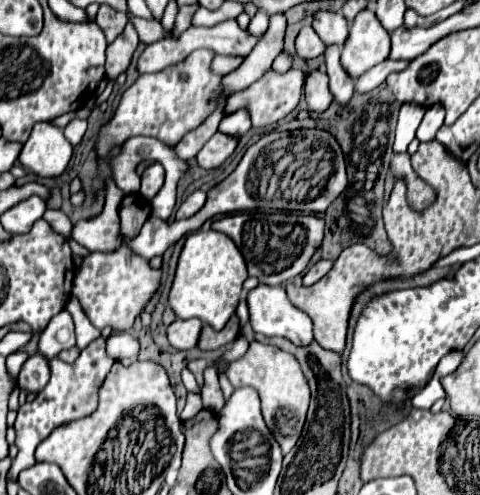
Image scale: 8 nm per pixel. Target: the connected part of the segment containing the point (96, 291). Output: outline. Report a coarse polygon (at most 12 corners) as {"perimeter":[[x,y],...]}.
{"perimeter":[[128,246],[92,252],[72,294],[104,330],[130,330],[162,270]]}

